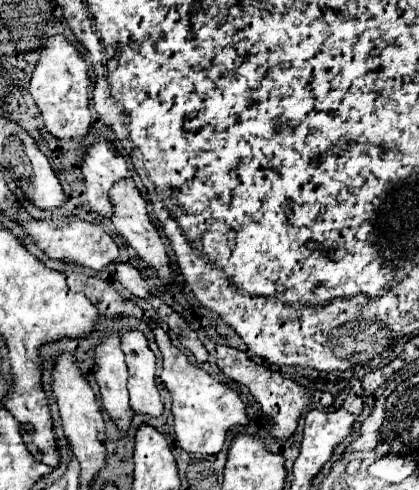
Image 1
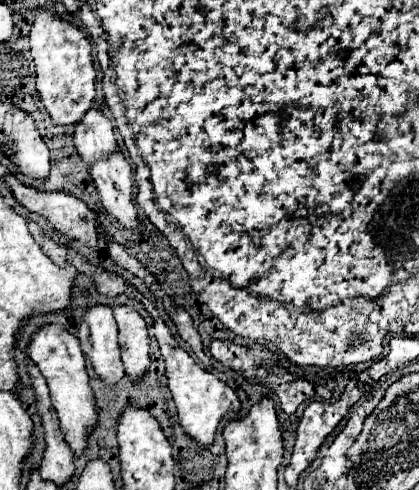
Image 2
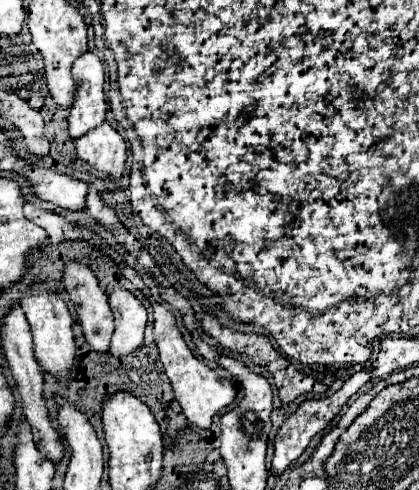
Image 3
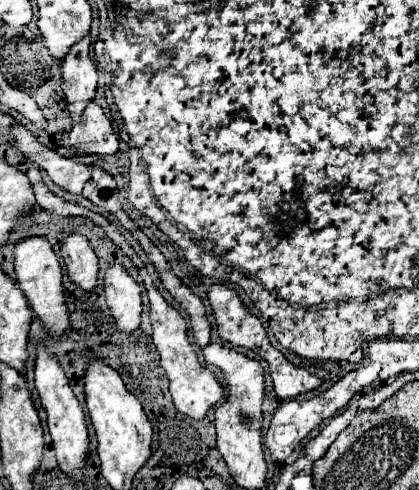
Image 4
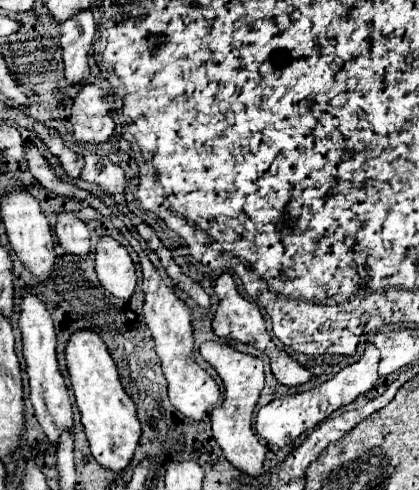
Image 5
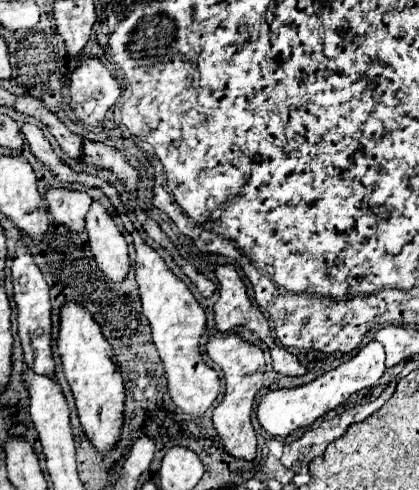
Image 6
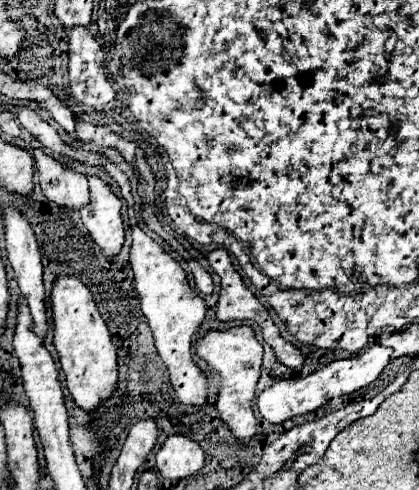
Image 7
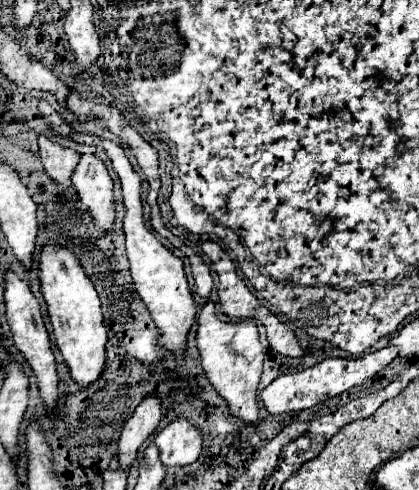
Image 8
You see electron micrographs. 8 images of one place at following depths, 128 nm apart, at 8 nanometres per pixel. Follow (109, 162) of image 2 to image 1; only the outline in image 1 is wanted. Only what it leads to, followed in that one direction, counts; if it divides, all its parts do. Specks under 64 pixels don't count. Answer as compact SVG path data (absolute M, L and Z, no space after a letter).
M126 176L124 180L120 178L118 182L114 182L112 192L110 192L110 200L112 200L112 224L118 230L118 234L138 252L138 256L142 260L146 260L146 264L150 264L152 268L156 268L160 280L164 284L172 282L172 274L170 274L170 266L168 266L168 254L166 254L166 246L164 240L160 236L160 232L156 230L154 222L148 218L146 212L146 200L140 194L140 190L136 188L136 182L132 176Z

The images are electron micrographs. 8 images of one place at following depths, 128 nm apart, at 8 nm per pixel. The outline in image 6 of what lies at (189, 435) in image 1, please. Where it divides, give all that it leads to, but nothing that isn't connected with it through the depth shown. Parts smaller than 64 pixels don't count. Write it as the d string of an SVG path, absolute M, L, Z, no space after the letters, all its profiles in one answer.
M144 240L142 256L136 256L136 280L142 300L142 312L150 322L152 342L164 364L172 402L186 414L202 416L220 394L218 372L208 368L200 354L200 336L206 330L206 314L194 298L194 294L190 292L190 288L168 268L164 258L160 258L158 252L150 248Z

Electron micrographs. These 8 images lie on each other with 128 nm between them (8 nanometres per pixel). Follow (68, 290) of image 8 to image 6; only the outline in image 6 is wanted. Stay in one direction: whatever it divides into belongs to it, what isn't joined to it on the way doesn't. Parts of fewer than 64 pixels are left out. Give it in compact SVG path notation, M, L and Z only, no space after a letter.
M64 302L60 310L60 332L58 332L58 352L62 358L62 368L70 390L76 400L78 416L84 432L92 440L98 452L108 452L114 448L120 436L122 410L124 410L124 384L120 370L116 366L116 356L112 346L102 334L100 324L92 314L78 306L76 302Z

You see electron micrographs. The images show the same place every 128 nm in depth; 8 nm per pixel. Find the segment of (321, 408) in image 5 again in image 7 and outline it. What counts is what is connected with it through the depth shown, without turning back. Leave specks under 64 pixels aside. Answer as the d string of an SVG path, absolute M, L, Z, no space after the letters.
M374 344L374 346L366 348L362 354L356 354L352 358L344 358L344 360L334 360L328 366L324 366L308 376L292 376L292 378L278 380L276 384L266 388L258 396L258 410L264 416L264 420L268 420L270 424L280 424L288 418L312 412L336 396L344 396L344 394L350 394L354 390L360 390L360 388L372 384L380 376L380 372L386 368L388 362L390 362L390 348Z

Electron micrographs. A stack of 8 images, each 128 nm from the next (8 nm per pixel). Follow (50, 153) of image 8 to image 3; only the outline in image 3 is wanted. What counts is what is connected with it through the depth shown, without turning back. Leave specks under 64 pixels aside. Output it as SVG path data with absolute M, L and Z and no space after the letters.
M70 260L64 268L62 282L66 284L66 292L70 294L70 300L76 306L76 312L78 312L78 318L82 324L82 332L84 332L84 338L88 340L90 348L96 352L106 352L110 346L112 332L114 332L114 318L112 318L112 310L108 306L108 296L102 292L94 270L80 264L78 260Z

